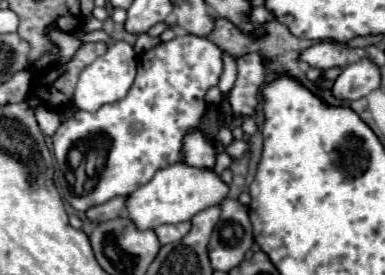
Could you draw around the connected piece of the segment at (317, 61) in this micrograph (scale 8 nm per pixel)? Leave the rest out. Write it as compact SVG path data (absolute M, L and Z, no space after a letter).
M319 41L300 54L300 60L312 68L344 68L348 64L348 46L334 41Z

